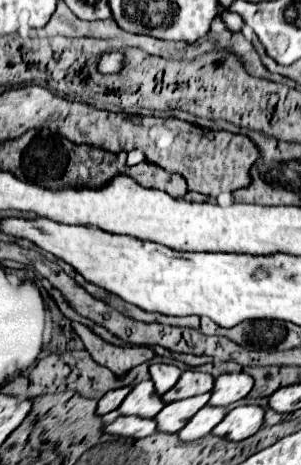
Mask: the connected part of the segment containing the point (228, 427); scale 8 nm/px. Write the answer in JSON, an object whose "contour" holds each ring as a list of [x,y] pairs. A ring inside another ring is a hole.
{"contour":[[[257,405],[235,407],[225,415],[225,419],[211,433],[229,441],[243,441],[261,429],[263,415],[265,409]]]}

